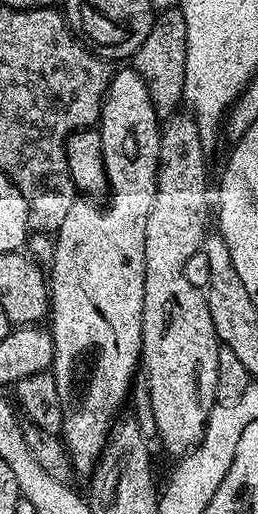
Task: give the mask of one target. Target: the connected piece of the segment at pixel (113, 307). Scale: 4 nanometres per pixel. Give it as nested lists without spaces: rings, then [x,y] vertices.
[[[132,69],[126,71],[112,72],[109,80],[109,88],[105,90],[105,99],[101,103],[101,118],[99,120],[101,132],[101,144],[103,145],[103,165],[107,173],[107,195],[109,204],[105,208],[96,207],[94,200],[89,197],[78,197],[73,200],[71,210],[63,225],[55,233],[53,245],[53,258],[51,267],[50,290],[51,290],[51,330],[53,332],[53,365],[51,374],[55,377],[55,389],[59,389],[59,405],[61,406],[61,429],[60,438],[65,445],[65,454],[69,456],[69,464],[79,476],[88,476],[93,468],[101,460],[101,454],[105,443],[109,440],[109,432],[113,424],[118,422],[122,414],[121,406],[126,406],[130,398],[135,380],[139,375],[139,364],[141,363],[141,326],[143,325],[143,293],[145,292],[145,238],[147,237],[147,217],[151,217],[151,205],[155,201],[155,189],[157,188],[157,162],[159,161],[159,141],[161,140],[161,128],[155,109],[151,105],[151,97],[147,93],[147,85],[139,77],[139,73]]]

